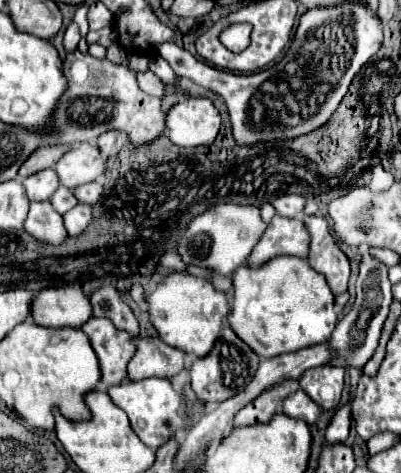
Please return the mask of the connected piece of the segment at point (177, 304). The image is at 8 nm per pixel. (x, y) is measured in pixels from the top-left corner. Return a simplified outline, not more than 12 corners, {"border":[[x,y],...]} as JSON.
{"border":[[173,271],[145,293],[167,345],[205,357],[229,301],[207,279]]}

